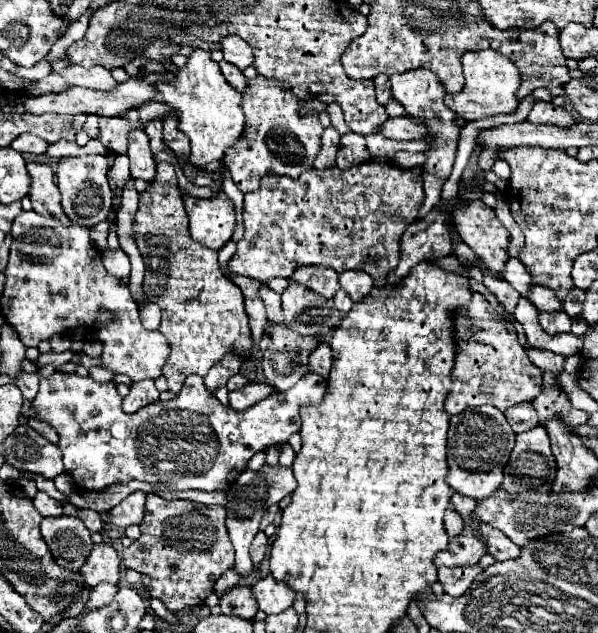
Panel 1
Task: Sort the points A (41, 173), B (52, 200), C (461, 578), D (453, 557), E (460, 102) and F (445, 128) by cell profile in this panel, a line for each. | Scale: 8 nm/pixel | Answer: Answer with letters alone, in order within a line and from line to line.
A B
C
D
E
F

